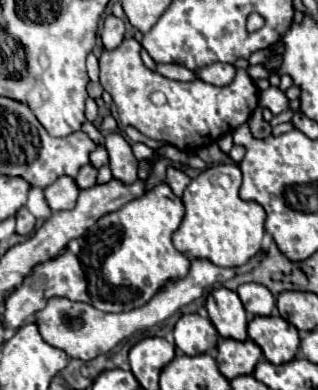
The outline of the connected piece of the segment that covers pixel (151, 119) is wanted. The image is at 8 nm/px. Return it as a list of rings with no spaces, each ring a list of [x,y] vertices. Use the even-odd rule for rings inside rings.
[[[123,39],[123,43],[115,51],[103,51],[99,57],[101,85],[117,105],[119,123],[123,127],[133,125],[149,139],[165,141],[181,151],[197,151],[235,131],[251,117],[251,113],[259,105],[259,89],[245,69],[239,69],[235,79],[223,87],[215,87],[199,79],[181,83],[149,71],[143,65],[139,53],[141,45],[135,39]],[[153,91],[165,93],[167,101],[163,105],[151,103],[149,97]]]

